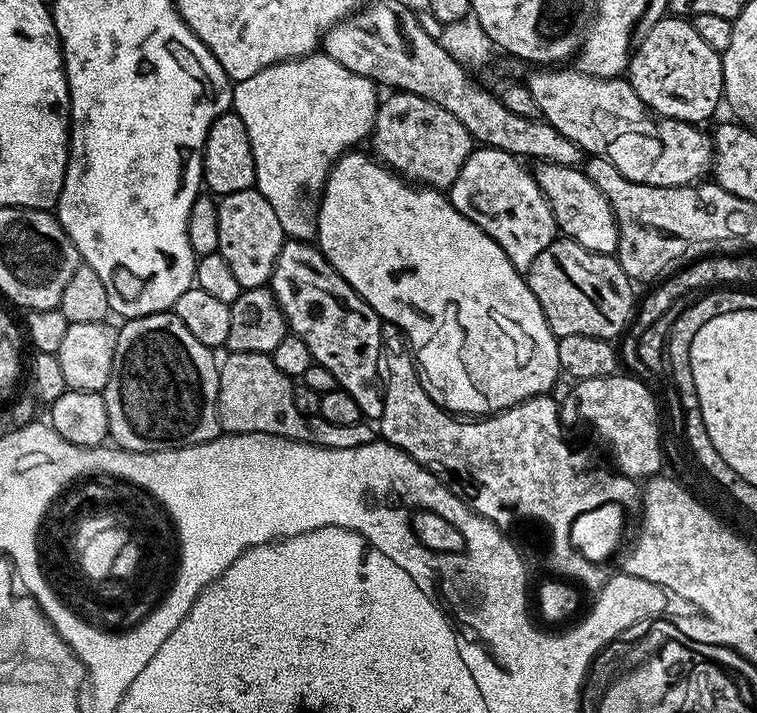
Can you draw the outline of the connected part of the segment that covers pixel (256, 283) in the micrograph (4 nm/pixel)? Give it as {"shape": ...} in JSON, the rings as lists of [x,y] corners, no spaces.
{"shape":[[[255,187],[223,197],[219,206],[218,246],[222,258],[230,262],[230,270],[234,270],[234,278],[238,278],[241,289],[265,287],[271,281],[272,266],[286,239],[282,222],[278,222],[270,202],[266,202]]]}

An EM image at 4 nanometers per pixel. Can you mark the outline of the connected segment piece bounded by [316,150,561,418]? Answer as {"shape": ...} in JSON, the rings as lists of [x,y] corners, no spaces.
{"shape":[[[360,151],[345,152],[328,175],[318,201],[316,240],[320,251],[332,263],[334,270],[380,315],[381,321],[396,324],[404,331],[405,341],[418,365],[420,383],[428,391],[428,397],[453,414],[464,418],[483,418],[496,412],[504,412],[535,396],[551,393],[551,388],[556,384],[556,376],[561,375],[556,345],[558,337],[550,330],[542,314],[542,306],[538,306],[538,298],[534,298],[521,269],[514,267],[510,258],[506,258],[502,246],[498,246],[494,238],[490,238],[478,225],[470,222],[470,218],[463,216],[443,191],[431,186],[413,186],[409,181],[397,176],[391,168],[385,168],[367,151]]]}

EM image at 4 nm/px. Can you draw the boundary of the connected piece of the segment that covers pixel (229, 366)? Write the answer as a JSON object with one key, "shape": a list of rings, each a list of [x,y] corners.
{"shape":[[[228,352],[219,361],[220,381],[216,414],[221,429],[228,434],[270,434],[287,440],[297,440],[303,444],[313,444],[323,448],[350,450],[354,446],[366,446],[377,439],[378,432],[371,423],[361,422],[354,425],[332,425],[318,416],[301,414],[294,406],[293,377],[282,374],[274,366],[267,352]]]}

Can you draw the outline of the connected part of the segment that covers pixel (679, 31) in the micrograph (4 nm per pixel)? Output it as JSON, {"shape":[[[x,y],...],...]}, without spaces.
{"shape":[[[661,18],[646,34],[646,38],[636,48],[632,62],[626,73],[632,88],[642,98],[642,102],[660,116],[685,120],[688,124],[699,125],[700,120],[708,120],[716,112],[716,107],[724,100],[724,75],[722,74],[721,53],[710,50],[698,34],[695,23],[688,18]]]}

